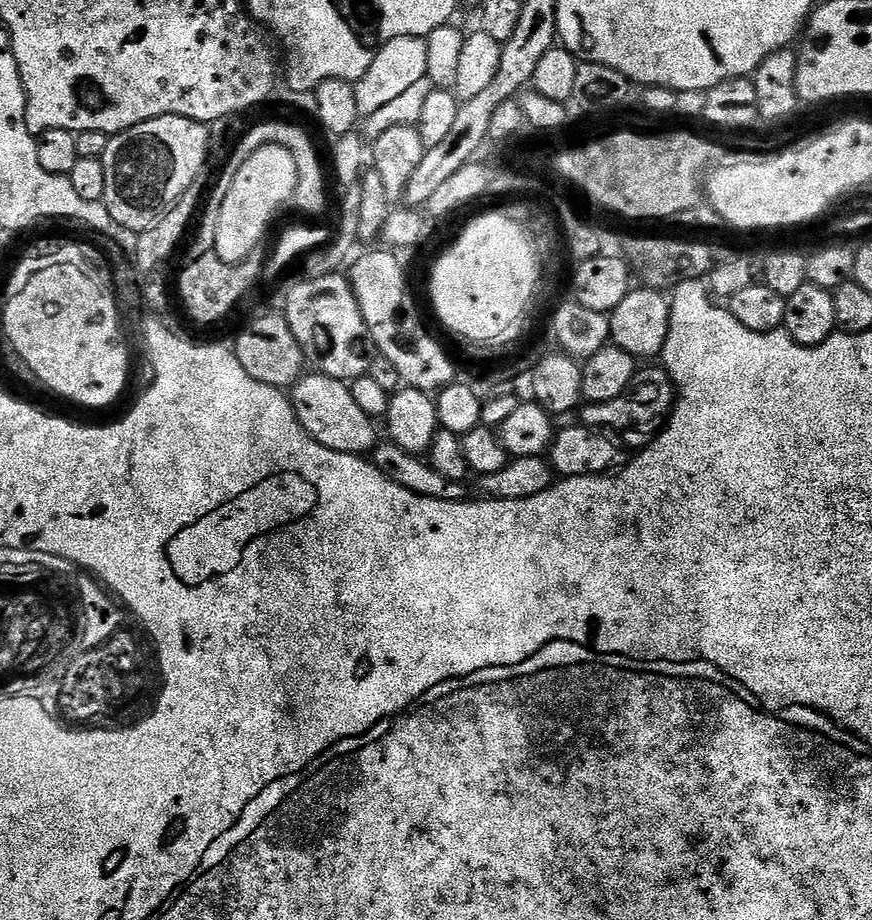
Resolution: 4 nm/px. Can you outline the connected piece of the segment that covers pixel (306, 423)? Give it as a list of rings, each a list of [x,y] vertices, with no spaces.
[[[305,374],[291,389],[290,399],[292,409],[306,434],[310,434],[310,438],[314,438],[322,446],[351,456],[364,456],[376,448],[377,421],[357,406],[352,389],[345,381],[323,374]]]

